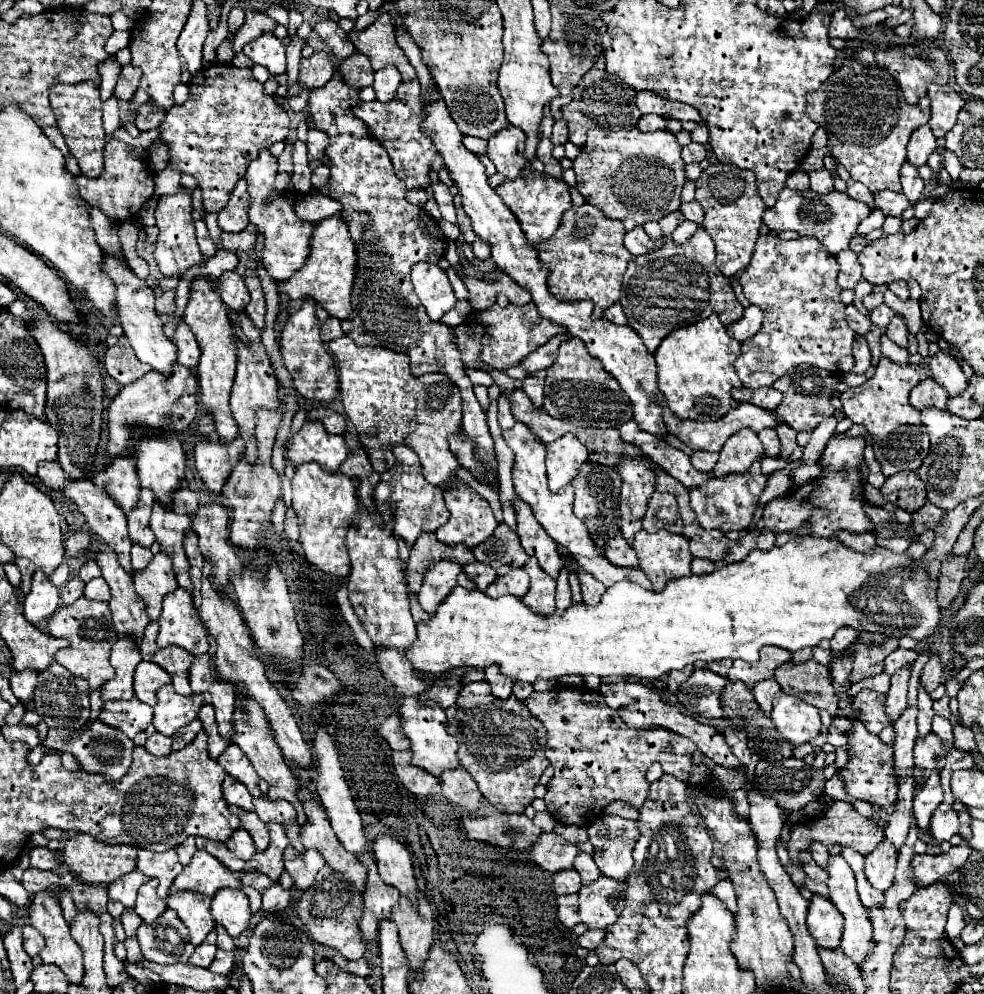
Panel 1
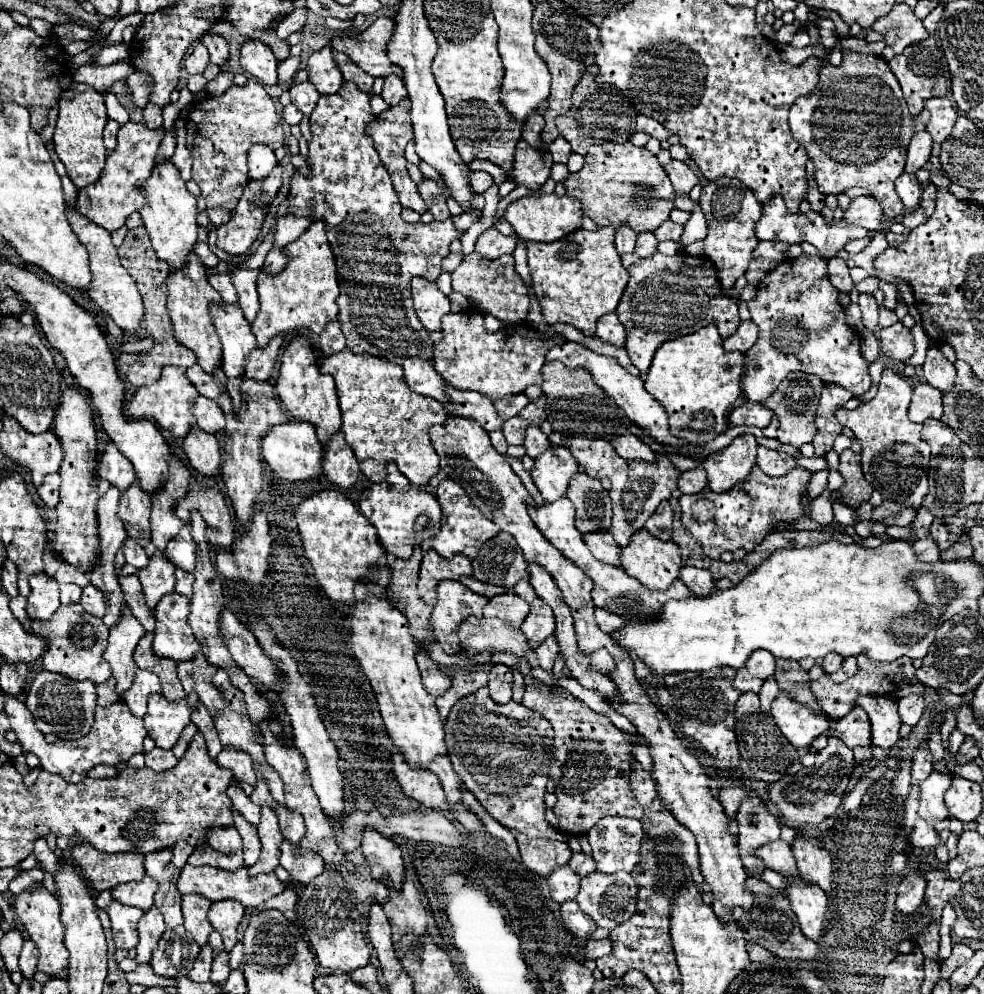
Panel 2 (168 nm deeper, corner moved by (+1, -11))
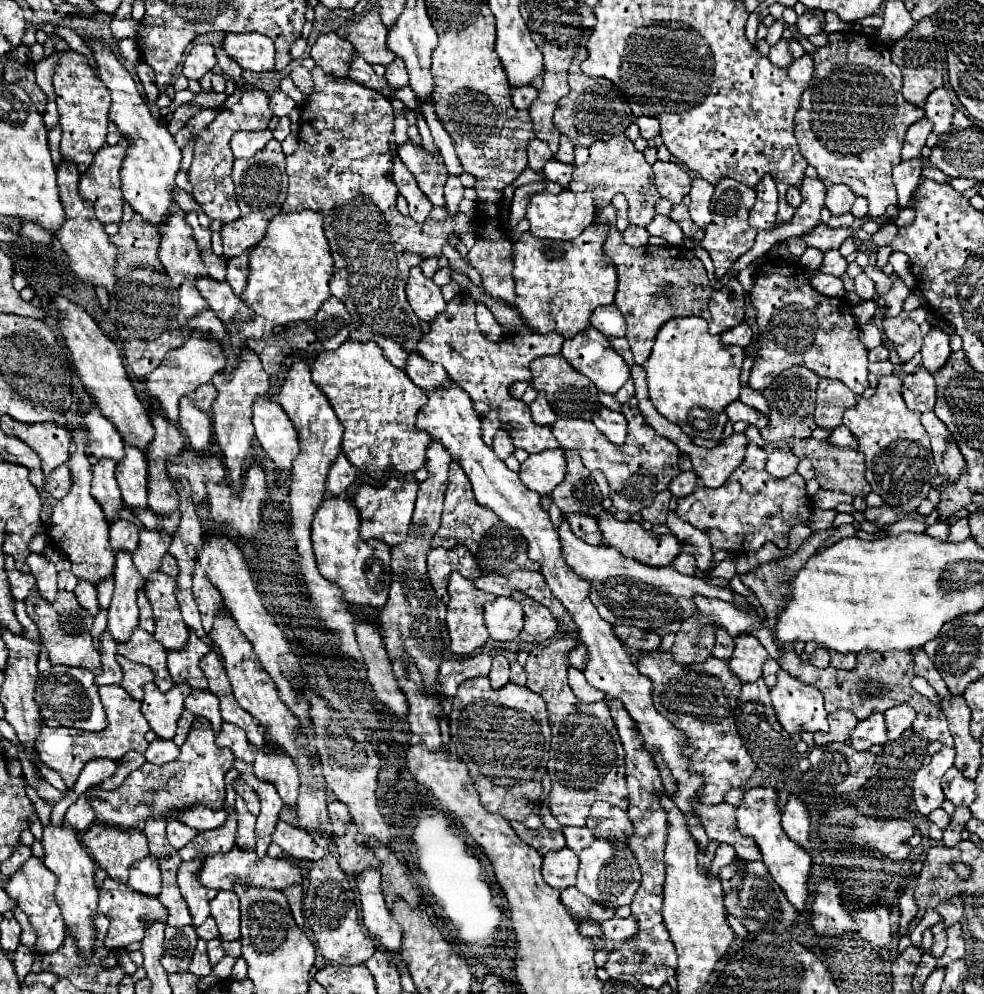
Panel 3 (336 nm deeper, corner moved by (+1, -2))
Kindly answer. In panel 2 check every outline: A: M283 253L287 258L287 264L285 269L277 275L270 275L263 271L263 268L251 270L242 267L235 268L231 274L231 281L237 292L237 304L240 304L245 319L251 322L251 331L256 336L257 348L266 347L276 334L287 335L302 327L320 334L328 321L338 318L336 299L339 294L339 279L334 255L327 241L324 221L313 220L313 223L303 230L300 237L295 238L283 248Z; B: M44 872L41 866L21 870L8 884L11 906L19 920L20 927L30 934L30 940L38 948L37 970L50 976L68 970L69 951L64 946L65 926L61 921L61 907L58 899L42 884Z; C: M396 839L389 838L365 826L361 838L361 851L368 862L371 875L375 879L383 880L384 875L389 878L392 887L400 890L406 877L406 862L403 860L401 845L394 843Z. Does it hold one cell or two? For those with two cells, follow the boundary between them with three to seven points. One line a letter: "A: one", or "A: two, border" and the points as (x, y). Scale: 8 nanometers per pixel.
A: two, border (259, 270), (255, 281), (259, 308), (253, 318), (253, 322)
B: two, border (41, 884), (38, 883), (10, 896)
C: one

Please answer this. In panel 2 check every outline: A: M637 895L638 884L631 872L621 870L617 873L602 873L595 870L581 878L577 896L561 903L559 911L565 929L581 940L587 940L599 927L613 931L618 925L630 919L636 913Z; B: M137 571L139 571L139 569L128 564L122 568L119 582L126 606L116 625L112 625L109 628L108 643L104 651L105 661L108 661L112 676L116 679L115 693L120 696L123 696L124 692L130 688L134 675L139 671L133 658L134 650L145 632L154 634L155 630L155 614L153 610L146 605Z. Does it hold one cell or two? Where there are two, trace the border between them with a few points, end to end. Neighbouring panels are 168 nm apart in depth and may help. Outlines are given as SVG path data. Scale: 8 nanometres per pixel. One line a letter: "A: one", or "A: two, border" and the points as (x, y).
A: two, border (574, 900), (586, 913), (598, 927)
B: two, border (126, 604), (135, 618), (145, 631)

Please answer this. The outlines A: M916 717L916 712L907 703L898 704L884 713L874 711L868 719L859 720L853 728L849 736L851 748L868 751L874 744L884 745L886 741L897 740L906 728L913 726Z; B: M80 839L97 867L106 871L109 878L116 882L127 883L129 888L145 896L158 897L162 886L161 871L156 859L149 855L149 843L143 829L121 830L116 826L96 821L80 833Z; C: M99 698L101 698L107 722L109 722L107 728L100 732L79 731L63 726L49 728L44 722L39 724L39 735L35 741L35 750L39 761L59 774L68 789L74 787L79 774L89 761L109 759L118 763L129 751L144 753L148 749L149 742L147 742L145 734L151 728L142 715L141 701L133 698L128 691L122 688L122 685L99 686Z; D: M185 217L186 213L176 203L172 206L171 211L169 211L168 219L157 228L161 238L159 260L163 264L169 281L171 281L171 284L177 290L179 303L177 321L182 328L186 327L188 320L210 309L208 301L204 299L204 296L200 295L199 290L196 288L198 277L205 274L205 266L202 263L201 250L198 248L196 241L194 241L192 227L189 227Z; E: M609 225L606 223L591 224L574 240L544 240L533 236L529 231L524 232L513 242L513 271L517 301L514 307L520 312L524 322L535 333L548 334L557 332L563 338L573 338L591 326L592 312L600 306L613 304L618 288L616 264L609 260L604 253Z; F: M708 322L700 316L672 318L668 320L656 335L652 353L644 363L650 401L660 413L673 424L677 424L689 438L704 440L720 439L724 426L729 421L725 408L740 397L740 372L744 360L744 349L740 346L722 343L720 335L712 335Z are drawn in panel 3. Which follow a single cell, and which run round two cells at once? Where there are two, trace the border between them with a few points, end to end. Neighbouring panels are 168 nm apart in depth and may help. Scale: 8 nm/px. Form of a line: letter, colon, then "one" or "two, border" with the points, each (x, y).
A: two, border (884, 713), (884, 724), (888, 740)
B: two, border (149, 855), (139, 859), (128, 870), (127, 882)
C: one
D: one
E: one
F: one

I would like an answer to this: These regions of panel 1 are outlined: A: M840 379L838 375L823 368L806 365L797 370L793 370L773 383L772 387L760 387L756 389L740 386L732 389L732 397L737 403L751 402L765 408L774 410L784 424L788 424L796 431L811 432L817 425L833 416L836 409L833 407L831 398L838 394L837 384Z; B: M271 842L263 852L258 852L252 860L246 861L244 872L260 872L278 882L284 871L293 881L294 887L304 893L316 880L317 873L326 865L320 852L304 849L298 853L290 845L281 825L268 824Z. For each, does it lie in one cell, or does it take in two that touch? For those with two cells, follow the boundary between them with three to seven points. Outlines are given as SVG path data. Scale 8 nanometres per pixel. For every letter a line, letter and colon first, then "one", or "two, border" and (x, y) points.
A: two, border (772, 387), (782, 394), (782, 399), (776, 410)
B: two, border (290, 845), (282, 854), (285, 870)

